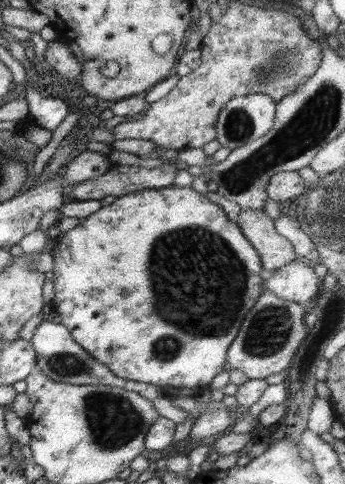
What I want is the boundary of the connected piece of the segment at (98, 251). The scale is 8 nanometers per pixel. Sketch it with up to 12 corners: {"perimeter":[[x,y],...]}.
{"perimeter":[[190,187],[63,233],[52,317],[120,379],[222,371],[264,290]]}

